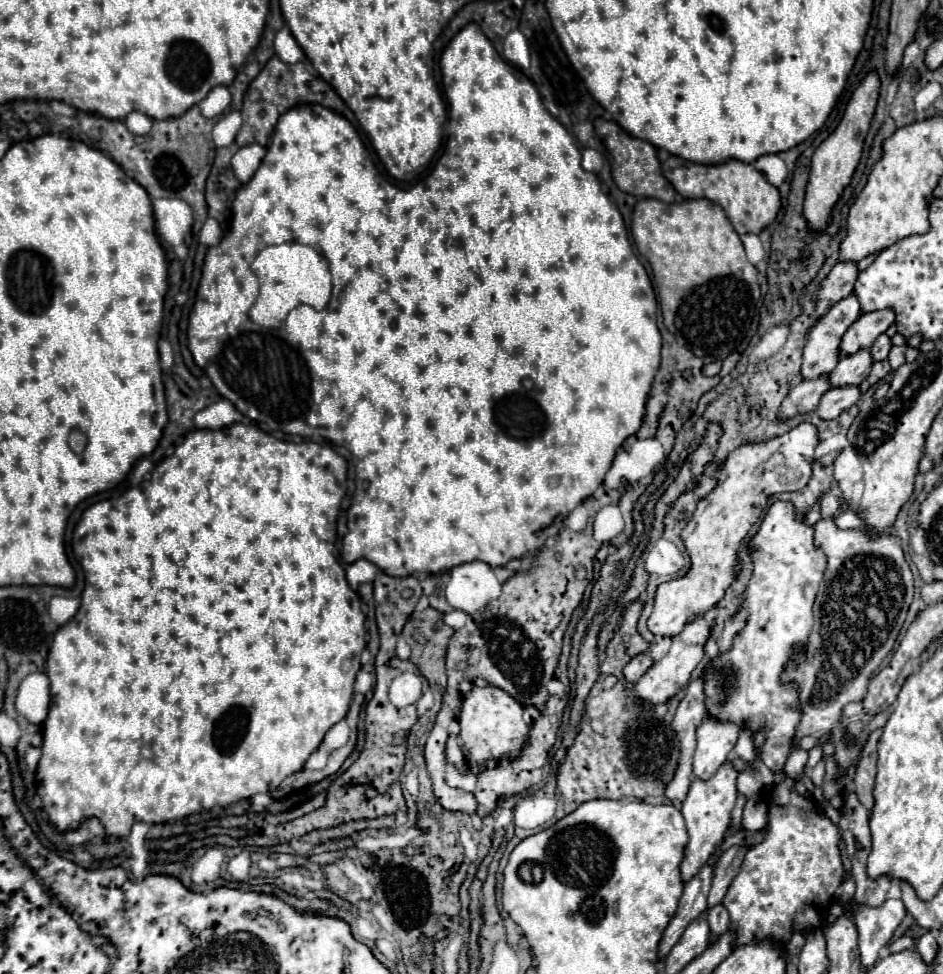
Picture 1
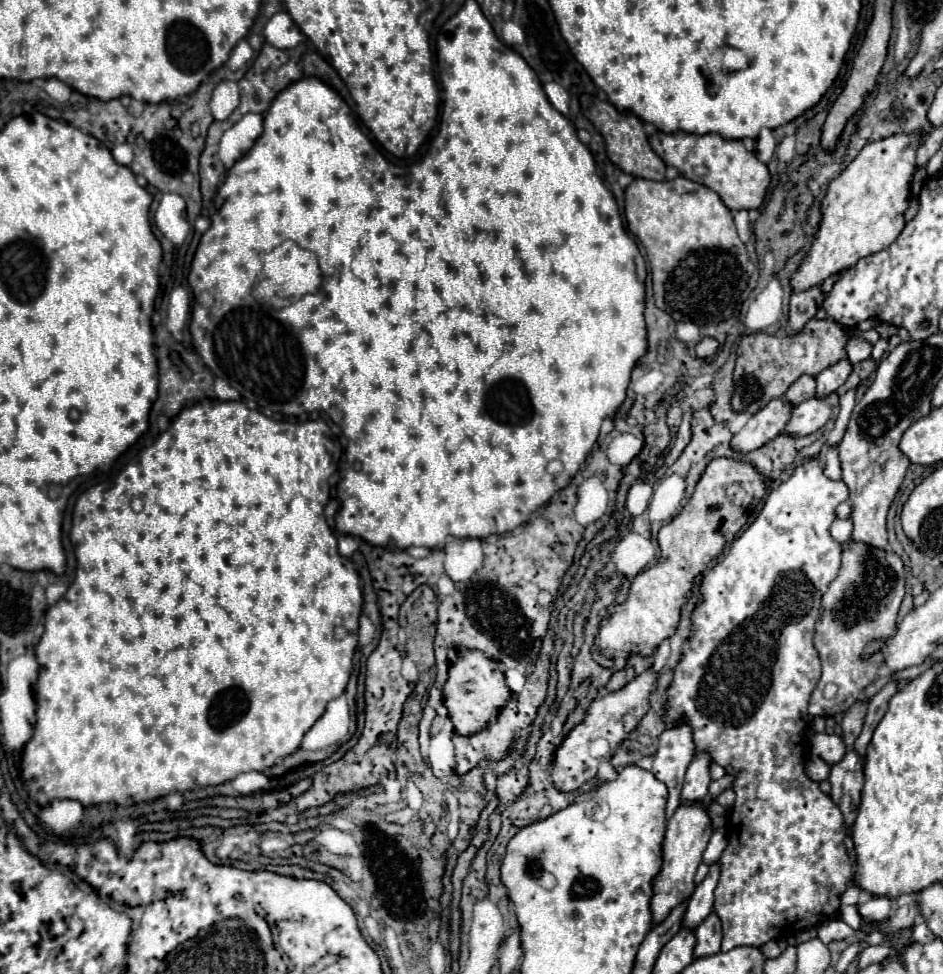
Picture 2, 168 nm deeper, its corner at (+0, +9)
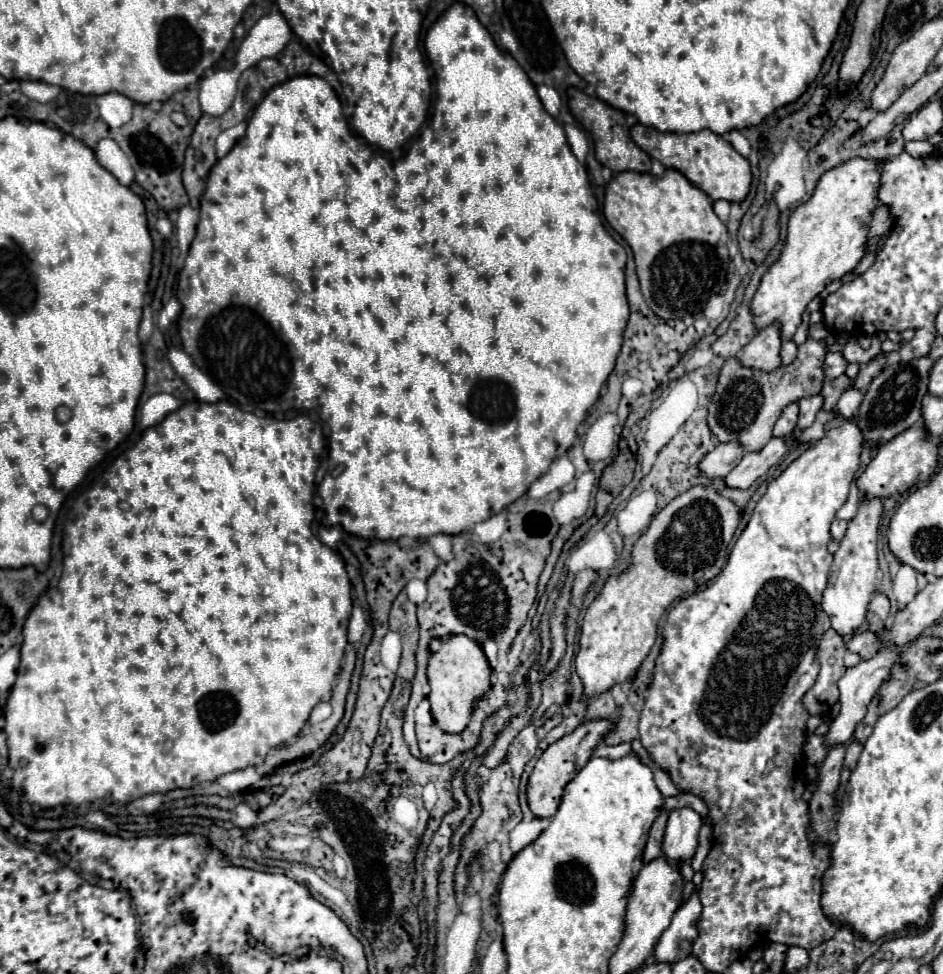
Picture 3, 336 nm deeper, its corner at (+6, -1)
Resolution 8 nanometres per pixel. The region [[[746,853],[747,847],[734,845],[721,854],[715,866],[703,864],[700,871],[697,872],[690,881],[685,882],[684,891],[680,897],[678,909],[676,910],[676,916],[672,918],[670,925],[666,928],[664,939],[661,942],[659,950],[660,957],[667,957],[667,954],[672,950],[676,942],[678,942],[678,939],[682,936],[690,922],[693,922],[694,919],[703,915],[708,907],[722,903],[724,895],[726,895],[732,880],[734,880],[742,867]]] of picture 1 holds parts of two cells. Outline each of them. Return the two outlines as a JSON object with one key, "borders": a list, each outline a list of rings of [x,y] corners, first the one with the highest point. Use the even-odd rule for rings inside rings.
{"borders":[[[[734,845],[723,852],[717,859],[712,886],[708,894],[709,907],[722,903],[732,880],[734,880],[742,867],[746,853],[747,847]]],[[[703,864],[700,871],[690,881],[685,882],[676,916],[672,918],[670,925],[666,928],[664,939],[661,942],[660,957],[667,957],[690,922],[707,911],[709,907],[708,894],[714,878],[714,868],[714,865]]]]}

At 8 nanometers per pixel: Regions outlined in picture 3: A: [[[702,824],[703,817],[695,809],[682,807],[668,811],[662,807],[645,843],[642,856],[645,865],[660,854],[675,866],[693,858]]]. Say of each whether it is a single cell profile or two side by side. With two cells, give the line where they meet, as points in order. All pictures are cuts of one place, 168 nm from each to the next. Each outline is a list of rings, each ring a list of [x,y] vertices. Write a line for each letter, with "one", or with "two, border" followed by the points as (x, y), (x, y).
A: two, border (669, 811), (660, 844), (661, 853)

